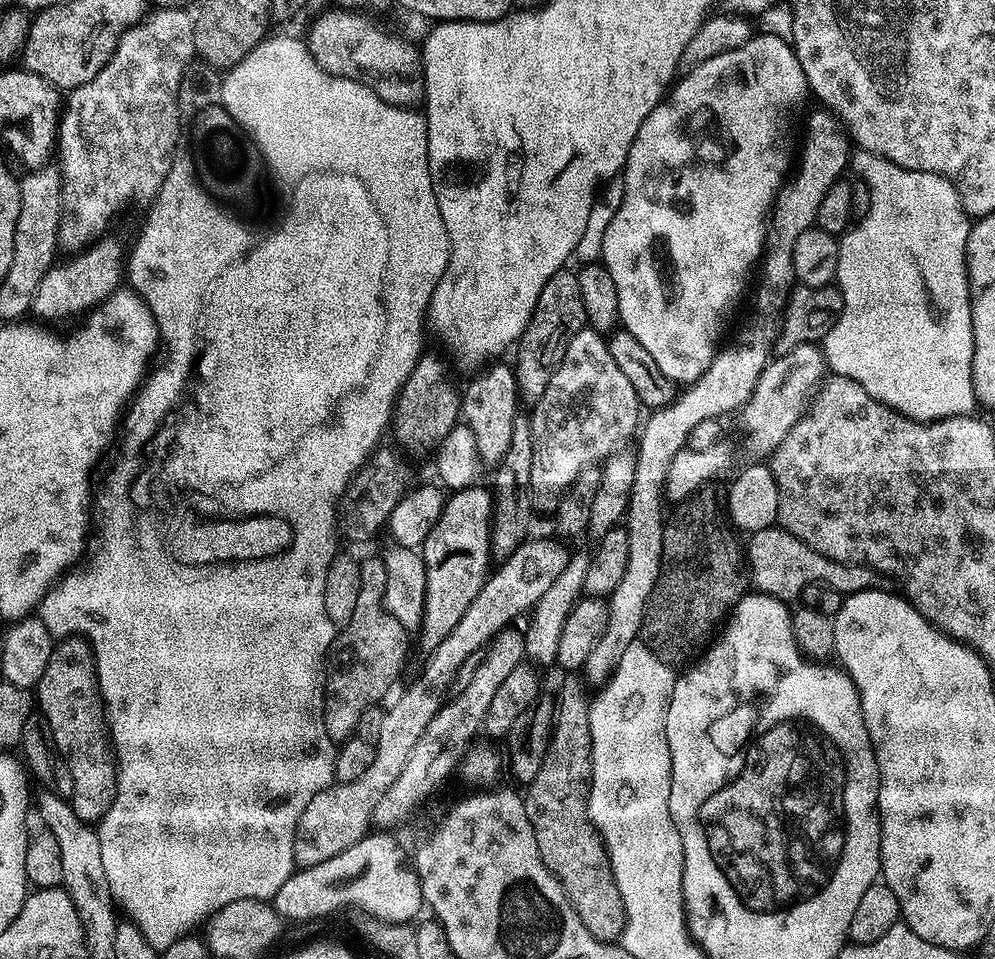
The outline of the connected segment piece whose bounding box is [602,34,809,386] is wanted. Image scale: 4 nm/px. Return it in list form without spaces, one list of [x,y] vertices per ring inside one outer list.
[[[765,34],[753,35],[752,39],[740,49],[718,54],[717,57],[689,67],[687,71],[675,81],[666,99],[658,106],[654,106],[654,110],[650,110],[646,122],[642,122],[630,146],[630,154],[626,158],[622,173],[624,181],[622,206],[618,214],[614,214],[614,222],[610,222],[610,227],[606,229],[606,238],[602,242],[602,263],[610,270],[610,278],[614,278],[614,286],[618,286],[619,323],[630,334],[634,334],[638,342],[642,342],[642,346],[650,353],[650,358],[654,358],[658,370],[666,379],[680,386],[692,384],[710,366],[721,343],[719,336],[724,332],[724,323],[727,322],[732,307],[739,302],[740,295],[744,292],[748,271],[751,268],[753,271],[761,259],[766,221],[772,211],[772,203],[776,200],[776,195],[790,172],[790,160],[788,164],[788,156],[784,153],[788,148],[788,115],[803,96],[809,95],[806,74],[802,74],[802,66],[791,43]]]

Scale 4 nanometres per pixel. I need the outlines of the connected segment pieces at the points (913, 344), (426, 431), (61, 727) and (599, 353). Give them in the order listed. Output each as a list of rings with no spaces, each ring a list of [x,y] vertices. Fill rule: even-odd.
[[[857,151],[850,164],[854,172],[856,168],[855,175],[864,180],[870,190],[870,210],[866,215],[859,217],[855,226],[849,227],[848,231],[839,237],[840,249],[838,250],[838,270],[835,283],[842,294],[844,305],[838,322],[834,322],[834,326],[824,335],[822,341],[825,365],[835,375],[845,376],[858,382],[858,386],[862,386],[862,390],[866,390],[866,394],[870,394],[875,400],[886,406],[890,406],[895,412],[909,416],[911,420],[931,422],[944,420],[948,416],[973,415],[977,411],[978,401],[972,381],[974,330],[972,329],[972,291],[968,285],[968,239],[974,224],[960,201],[958,190],[950,181],[938,174],[906,170],[873,152]]]
[[[431,350],[425,351],[416,359],[414,370],[410,370],[410,378],[400,388],[400,393],[396,395],[396,407],[392,409],[391,431],[396,431],[396,440],[400,444],[405,444],[408,448],[430,448],[441,444],[450,434],[450,430],[455,428],[462,416],[462,392],[452,381],[452,372],[448,369],[448,364],[440,356],[435,356]]]
[[[68,638],[55,645],[46,672],[34,689],[34,700],[48,735],[68,763],[70,778],[74,778],[70,797],[74,814],[83,820],[98,822],[110,810],[116,797],[116,757],[104,719],[100,688],[96,684],[92,649],[83,639]]]
[[[585,326],[570,338],[550,386],[531,409],[534,458],[530,462],[530,490],[535,511],[551,513],[585,468],[621,451],[642,424],[642,405],[626,374],[610,358],[608,341]]]

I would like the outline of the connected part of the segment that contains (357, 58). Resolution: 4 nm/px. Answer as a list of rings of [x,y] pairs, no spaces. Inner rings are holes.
[[[329,7],[329,12],[324,12],[308,28],[306,43],[308,52],[314,62],[326,74],[350,78],[359,84],[365,84],[382,102],[393,104],[399,108],[412,108],[419,105],[424,99],[424,71],[420,61],[420,48],[412,45],[410,41],[379,28],[375,19],[358,12],[347,12],[344,8]]]

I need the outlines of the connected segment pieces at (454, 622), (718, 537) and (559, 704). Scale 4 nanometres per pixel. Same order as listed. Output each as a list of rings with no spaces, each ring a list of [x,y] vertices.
[[[481,486],[453,491],[445,499],[438,522],[422,545],[426,570],[426,602],[420,632],[425,649],[431,650],[458,626],[458,618],[466,614],[470,602],[482,590],[490,575],[488,560],[492,556],[492,518],[494,496]]]
[[[714,487],[699,488],[688,499],[679,501],[675,505],[676,513],[673,516],[671,513],[667,517],[664,526],[660,573],[654,582],[654,590],[644,611],[638,640],[662,663],[669,666],[687,665],[713,639],[718,625],[731,613],[750,588],[750,576],[746,571],[745,557],[742,555],[742,540],[739,540],[741,537],[728,518],[725,493],[721,489],[719,492]]]
[[[579,675],[565,676],[568,677],[561,682],[560,689],[554,692],[556,714],[552,722],[552,737],[548,739],[548,749],[542,758],[542,770],[538,770],[534,782],[527,784],[523,793],[526,818],[530,818],[530,826],[534,826],[534,838],[538,842],[538,854],[542,862],[564,887],[568,901],[574,906],[578,918],[582,918],[582,926],[586,926],[594,938],[616,942],[624,931],[624,903],[616,879],[612,877],[612,867],[608,865],[608,852],[593,828],[592,821],[588,819],[588,791],[592,785],[592,735],[588,709],[590,688]]]

